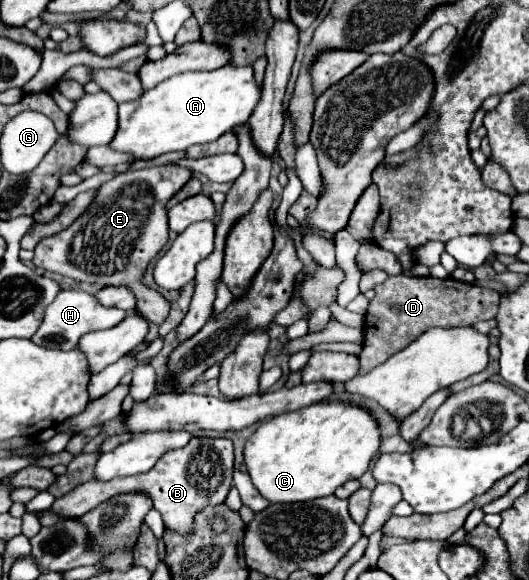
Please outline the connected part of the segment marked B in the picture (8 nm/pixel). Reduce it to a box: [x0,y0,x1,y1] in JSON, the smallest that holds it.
[51,438,233,536]

